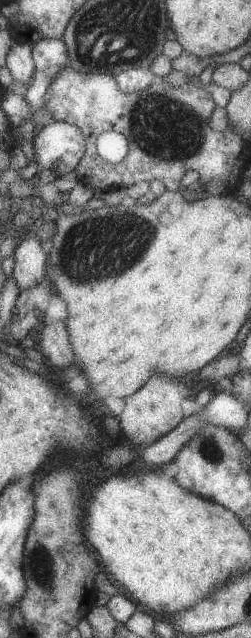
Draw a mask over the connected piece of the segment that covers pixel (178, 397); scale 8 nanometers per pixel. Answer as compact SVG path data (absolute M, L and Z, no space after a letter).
M155 375L147 379L139 391L122 399L124 407L118 416L123 437L127 437L129 443L137 448L141 444L153 443L169 433L183 419L181 401L189 397L189 389L190 383L187 380L167 379L165 375Z

